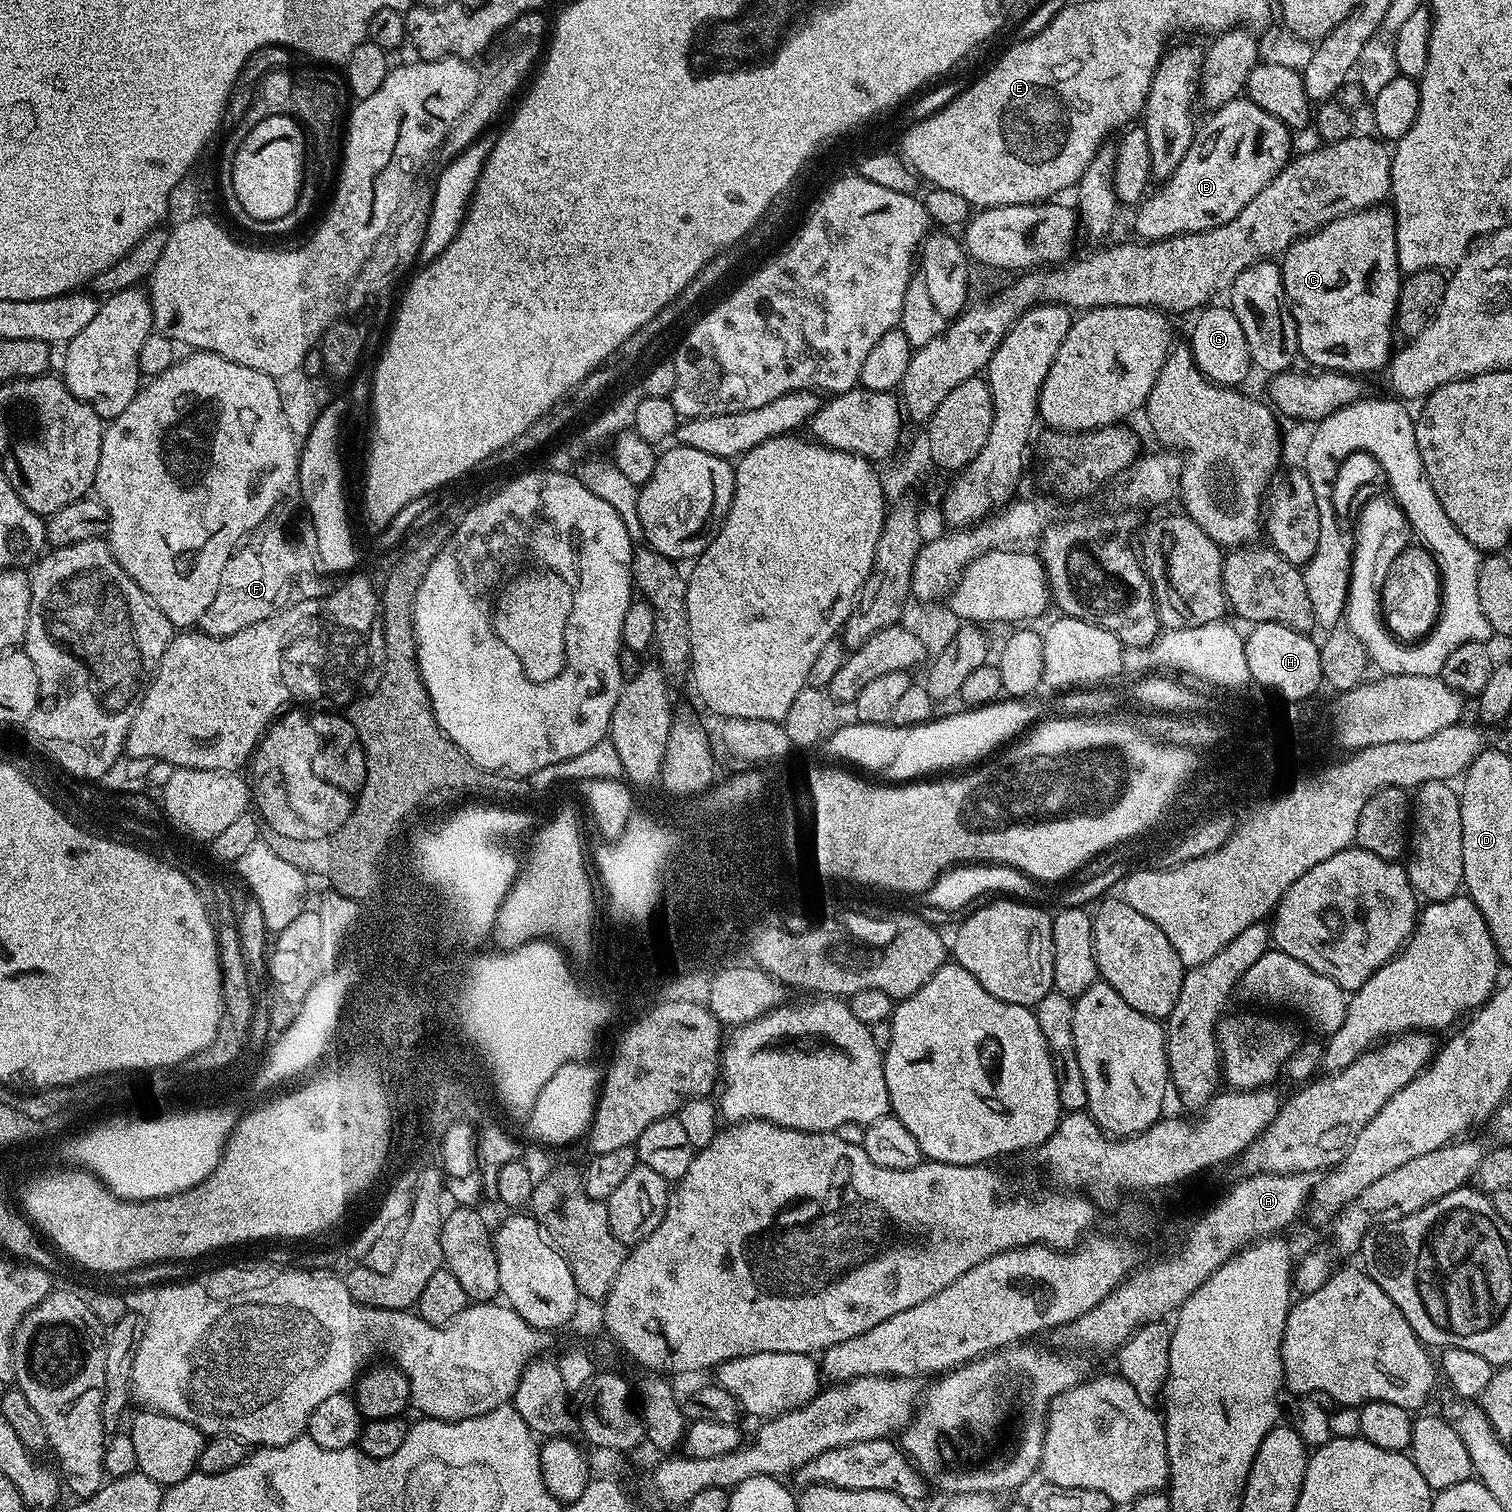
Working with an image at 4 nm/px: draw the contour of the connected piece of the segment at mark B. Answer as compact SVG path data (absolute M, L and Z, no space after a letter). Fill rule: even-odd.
M1247 98L1226 102L1211 113L1208 121L1199 125L1196 137L1192 139L1186 158L1174 170L1174 174L1159 185L1156 193L1145 195L1136 212L1136 232L1141 241L1165 240L1171 236L1183 236L1186 232L1205 232L1230 222L1288 164L1293 155L1293 133L1278 118Z

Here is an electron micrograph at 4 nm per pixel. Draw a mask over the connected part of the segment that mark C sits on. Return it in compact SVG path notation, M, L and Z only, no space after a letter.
M1388 206L1375 208L1363 208L1357 212L1346 214L1342 218L1334 218L1326 226L1317 228L1309 236L1304 236L1294 243L1282 254L1280 273L1284 283L1284 299L1288 302L1288 308L1298 330L1298 342L1300 343L1299 355L1309 360L1311 367L1316 370L1331 370L1333 372L1347 372L1349 374L1361 374L1360 372L1376 372L1385 367L1394 355L1392 348L1392 336L1394 337L1394 325L1396 323L1396 307L1400 297L1400 285L1402 273L1398 262L1398 242L1396 241L1396 213Z

